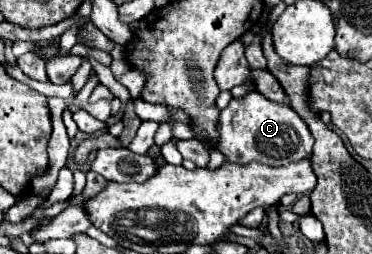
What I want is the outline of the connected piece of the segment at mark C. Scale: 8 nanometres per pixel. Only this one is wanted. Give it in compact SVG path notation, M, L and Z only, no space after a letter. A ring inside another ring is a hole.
M257 90L243 98L233 98L219 116L219 152L235 164L261 162L269 166L281 166L309 158L313 148L313 136L301 116L285 102L273 102L261 96Z

